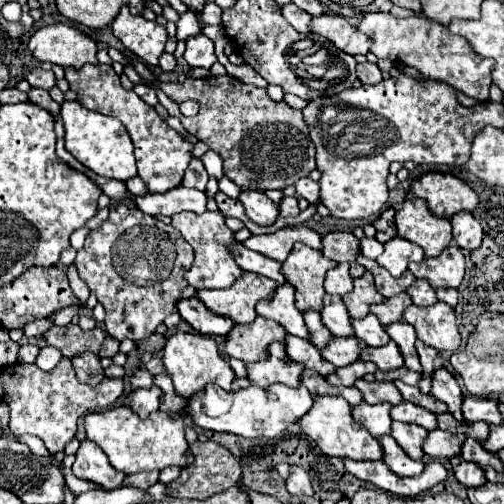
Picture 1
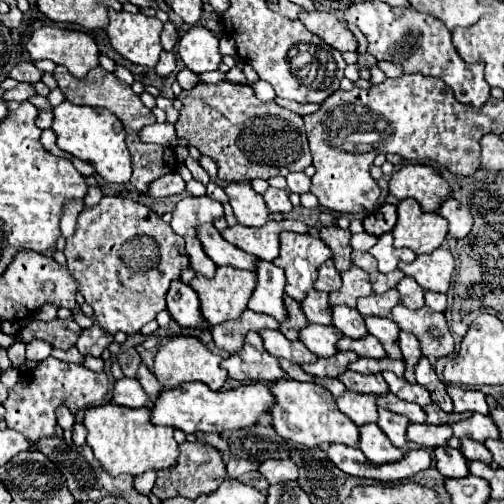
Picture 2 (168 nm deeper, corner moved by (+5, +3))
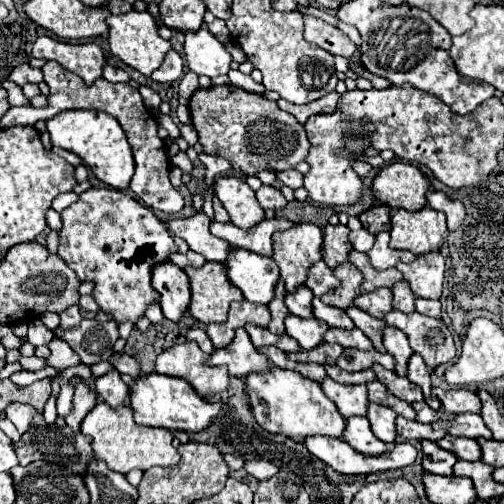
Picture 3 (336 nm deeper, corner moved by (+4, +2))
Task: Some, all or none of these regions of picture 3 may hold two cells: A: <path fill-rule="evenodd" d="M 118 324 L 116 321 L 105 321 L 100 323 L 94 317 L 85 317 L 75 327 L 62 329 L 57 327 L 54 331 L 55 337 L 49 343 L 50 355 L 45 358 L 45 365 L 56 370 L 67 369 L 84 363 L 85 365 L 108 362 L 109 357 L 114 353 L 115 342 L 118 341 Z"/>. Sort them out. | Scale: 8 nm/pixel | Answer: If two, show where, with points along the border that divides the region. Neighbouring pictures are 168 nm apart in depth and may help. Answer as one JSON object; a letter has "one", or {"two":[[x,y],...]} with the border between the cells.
{"A":{"two":[[55,336],[63,340],[82,362]]}}

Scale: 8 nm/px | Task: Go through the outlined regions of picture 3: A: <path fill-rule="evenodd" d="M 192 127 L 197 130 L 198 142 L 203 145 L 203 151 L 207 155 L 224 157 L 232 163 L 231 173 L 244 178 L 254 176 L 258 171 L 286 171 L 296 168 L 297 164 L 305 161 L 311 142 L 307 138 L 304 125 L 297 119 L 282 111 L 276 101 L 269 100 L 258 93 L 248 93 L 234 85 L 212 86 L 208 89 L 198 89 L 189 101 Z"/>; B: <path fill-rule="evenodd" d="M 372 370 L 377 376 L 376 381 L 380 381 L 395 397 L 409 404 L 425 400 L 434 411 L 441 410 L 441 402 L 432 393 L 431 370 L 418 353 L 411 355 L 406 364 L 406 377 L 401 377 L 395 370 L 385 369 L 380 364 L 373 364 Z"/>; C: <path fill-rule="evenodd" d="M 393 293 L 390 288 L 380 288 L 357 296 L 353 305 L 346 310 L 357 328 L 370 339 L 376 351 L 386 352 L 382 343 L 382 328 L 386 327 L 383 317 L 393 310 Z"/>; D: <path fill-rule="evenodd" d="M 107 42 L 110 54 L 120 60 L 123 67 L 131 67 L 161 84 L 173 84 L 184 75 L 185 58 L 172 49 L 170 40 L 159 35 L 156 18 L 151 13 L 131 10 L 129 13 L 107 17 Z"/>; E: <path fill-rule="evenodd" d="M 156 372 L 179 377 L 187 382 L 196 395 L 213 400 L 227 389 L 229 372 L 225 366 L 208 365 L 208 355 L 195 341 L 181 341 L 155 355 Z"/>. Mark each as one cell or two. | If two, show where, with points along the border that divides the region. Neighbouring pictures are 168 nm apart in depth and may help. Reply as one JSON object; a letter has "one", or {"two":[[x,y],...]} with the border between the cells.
{"A":"one","B":{"two":[[405,377],[418,388],[424,399]]},"C":{"two":[[353,305],[368,313],[382,320]]},"D":{"two":[[171,48],[162,62],[150,76]]},"E":"one"}

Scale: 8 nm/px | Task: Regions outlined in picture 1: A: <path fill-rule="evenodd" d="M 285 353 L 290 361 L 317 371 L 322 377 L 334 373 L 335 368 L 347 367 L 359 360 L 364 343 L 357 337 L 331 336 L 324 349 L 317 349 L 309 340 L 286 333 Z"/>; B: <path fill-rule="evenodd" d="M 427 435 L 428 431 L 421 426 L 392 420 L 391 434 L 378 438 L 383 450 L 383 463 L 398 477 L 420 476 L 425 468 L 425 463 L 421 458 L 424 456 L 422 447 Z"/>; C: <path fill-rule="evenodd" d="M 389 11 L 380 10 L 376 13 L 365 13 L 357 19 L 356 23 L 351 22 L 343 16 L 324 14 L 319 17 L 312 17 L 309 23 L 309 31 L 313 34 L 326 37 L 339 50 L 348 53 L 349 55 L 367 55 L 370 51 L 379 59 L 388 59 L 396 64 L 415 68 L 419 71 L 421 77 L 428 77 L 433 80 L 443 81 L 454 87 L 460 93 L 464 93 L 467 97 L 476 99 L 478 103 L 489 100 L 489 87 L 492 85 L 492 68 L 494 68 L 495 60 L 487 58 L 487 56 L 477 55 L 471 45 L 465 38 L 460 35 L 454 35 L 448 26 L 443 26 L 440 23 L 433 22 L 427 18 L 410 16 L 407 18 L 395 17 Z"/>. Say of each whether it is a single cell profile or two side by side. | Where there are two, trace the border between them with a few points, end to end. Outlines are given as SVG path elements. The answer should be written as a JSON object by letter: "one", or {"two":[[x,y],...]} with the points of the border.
{"A":{"two":[[320,349],[320,356],[336,367]]},"B":{"two":[[391,434],[390,436],[407,454],[412,458],[420,460]]},"C":{"two":[[355,23],[354,25],[370,39],[370,50]]}}

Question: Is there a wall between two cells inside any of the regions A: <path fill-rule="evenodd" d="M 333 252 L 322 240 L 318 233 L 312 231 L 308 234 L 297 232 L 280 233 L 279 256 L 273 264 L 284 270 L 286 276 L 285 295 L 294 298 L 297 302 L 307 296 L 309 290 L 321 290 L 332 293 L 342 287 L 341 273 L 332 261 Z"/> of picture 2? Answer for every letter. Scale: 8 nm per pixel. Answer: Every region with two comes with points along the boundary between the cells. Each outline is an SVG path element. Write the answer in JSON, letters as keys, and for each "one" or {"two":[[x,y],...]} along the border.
{"A":{"two":[[330,259],[327,259],[317,269],[317,278],[313,283],[313,288]]}}

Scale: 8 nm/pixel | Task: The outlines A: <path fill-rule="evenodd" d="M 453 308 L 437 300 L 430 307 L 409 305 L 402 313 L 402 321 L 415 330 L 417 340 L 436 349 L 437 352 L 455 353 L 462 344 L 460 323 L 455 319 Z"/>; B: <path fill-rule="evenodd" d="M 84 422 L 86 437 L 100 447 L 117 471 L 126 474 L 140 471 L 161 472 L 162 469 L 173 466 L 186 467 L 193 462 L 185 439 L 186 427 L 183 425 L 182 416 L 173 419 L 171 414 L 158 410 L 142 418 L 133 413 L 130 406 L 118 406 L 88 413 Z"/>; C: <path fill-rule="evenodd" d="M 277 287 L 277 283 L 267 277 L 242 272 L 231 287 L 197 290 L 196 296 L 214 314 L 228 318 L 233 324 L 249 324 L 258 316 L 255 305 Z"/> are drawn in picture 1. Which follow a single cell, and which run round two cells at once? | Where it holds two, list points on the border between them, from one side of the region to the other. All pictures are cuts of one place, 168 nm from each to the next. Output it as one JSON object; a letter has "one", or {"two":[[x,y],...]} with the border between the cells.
{"A":"one","B":"one","C":"one"}

